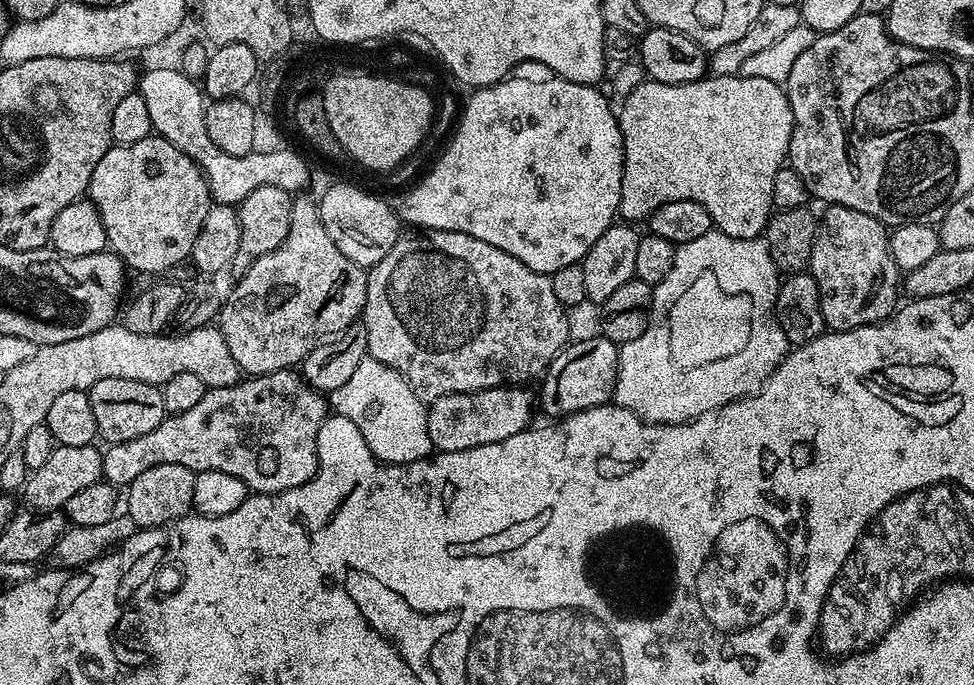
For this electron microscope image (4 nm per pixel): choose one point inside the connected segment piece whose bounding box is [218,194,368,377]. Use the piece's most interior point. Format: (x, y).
(287, 301)

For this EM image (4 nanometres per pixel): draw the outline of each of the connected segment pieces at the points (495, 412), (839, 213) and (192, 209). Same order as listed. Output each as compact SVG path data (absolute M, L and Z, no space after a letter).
M505 386L491 388L481 392L463 392L462 394L446 394L442 398L431 401L427 405L429 438L436 452L453 452L466 450L474 446L486 446L490 442L502 442L514 434L524 431L533 423L534 396L524 386Z
M841 204L823 210L824 220L822 216L816 229L808 268L820 287L825 329L845 332L888 319L898 307L896 295L902 292L902 273L888 245L889 229L862 210L850 210Z
M155 134L142 138L142 142L108 148L106 154L102 154L102 162L94 166L86 196L100 211L102 226L106 226L108 248L136 272L164 272L187 261L210 207L208 180L203 170L182 154L182 150Z

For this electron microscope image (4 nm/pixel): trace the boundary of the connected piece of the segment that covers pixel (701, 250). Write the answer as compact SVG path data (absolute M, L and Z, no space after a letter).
M713 230L702 234L702 238L694 238L694 242L679 245L673 254L673 268L662 278L660 284L655 285L652 289L652 315L648 317L646 330L638 338L619 345L615 403L630 410L636 416L641 416L649 424L687 424L690 420L697 420L702 414L716 412L730 402L759 392L764 381L770 378L772 371L784 361L784 357L790 351L786 334L782 334L776 321L776 299L780 289L781 276L782 273L777 268L774 258L770 258L768 243L763 238L754 240L730 238L726 234Z

